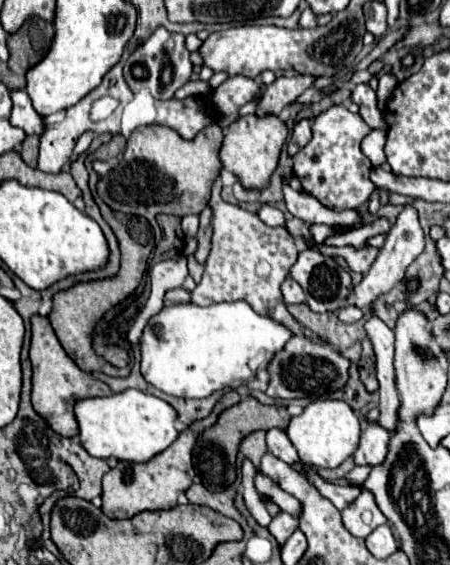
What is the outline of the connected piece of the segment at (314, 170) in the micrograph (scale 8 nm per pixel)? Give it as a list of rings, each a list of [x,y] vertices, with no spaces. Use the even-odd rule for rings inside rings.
[[[334,105],[314,117],[310,143],[292,157],[294,173],[300,179],[304,191],[308,191],[332,211],[342,211],[348,207],[356,207],[356,203],[360,201],[368,201],[370,193],[374,191],[374,183],[370,181],[372,163],[368,161],[368,157],[364,157],[360,149],[360,141],[368,133],[370,127],[364,123],[364,119],[350,113],[342,105]]]

